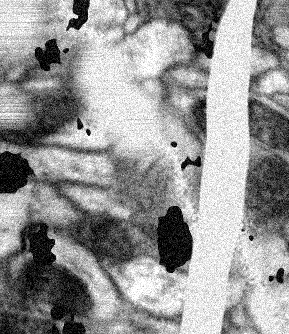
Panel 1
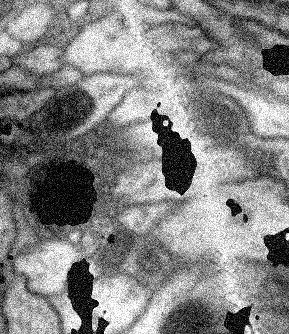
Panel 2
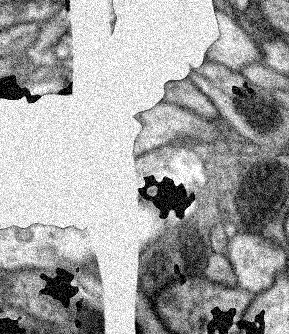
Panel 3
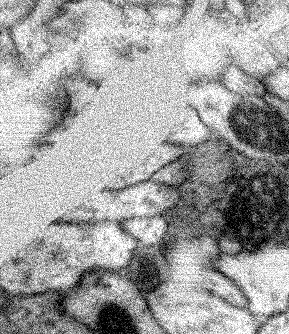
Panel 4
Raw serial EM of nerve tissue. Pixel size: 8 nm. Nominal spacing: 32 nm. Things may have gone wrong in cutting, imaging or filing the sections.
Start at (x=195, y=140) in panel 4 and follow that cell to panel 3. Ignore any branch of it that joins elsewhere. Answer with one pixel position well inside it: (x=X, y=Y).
(x=180, y=92)

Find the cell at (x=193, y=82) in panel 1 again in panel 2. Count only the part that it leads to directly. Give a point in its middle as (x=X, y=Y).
(x=66, y=76)

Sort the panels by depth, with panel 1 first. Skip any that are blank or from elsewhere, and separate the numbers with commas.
1, 4, 2, 3

